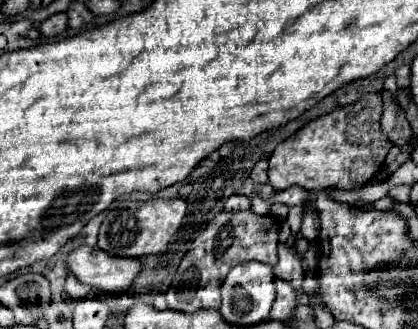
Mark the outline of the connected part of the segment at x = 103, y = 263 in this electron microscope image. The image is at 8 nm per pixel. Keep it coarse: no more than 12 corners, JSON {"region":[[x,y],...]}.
{"region":[[82,245],[66,269],[84,285],[122,291],[140,261],[110,257]]}

